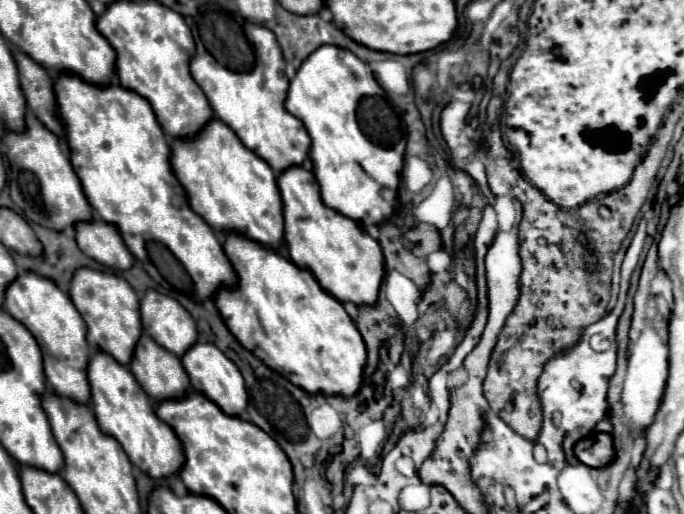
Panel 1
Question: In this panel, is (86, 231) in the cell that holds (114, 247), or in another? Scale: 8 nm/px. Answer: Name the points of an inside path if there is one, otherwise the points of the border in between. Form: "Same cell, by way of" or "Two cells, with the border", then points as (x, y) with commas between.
Same cell, by way of (96, 244)

